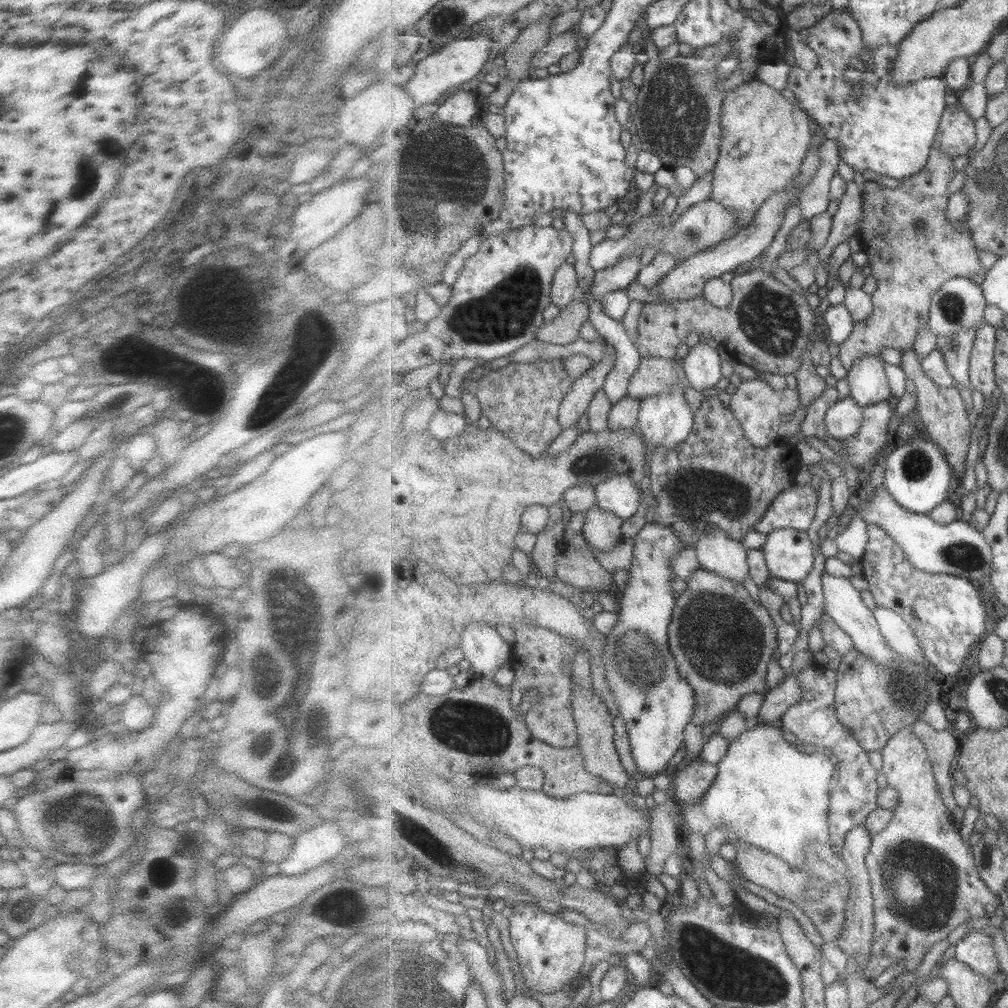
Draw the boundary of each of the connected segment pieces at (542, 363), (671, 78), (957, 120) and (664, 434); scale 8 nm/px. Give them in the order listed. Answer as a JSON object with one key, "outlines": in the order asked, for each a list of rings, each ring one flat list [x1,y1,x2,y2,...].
{"outlines":[[[561,359,537,360,529,364,499,363,489,366,477,377,466,377,464,386,473,394,482,409,482,415,491,421,492,426,510,439,529,456,539,458,549,450,551,443,564,431,559,424,562,399,565,399,575,379,565,370]],[[731,41,717,43,713,47,705,47,700,49,694,49,694,53,690,56,677,55,669,59,654,58,649,59,644,66,644,85,640,88,638,99,634,105,634,120,632,123,632,130,636,133,640,140,640,148,660,156,660,159,664,162,666,167,676,166,688,166,692,168,699,177,705,176,707,172,713,173,714,166,718,163,720,152,722,151,722,138,723,138,723,125,722,125,722,106,724,99,726,98,726,92,719,90,719,83,722,83,721,78,717,78,717,66,734,51,734,44]],[[959,102,949,105,943,113,933,147,957,158,969,155,977,143,976,119,971,118]],[[668,390,657,396,647,396,641,400,641,409,637,429,642,433,643,440,646,440,646,447,649,453,660,448,675,449,682,442,687,440,694,428,694,414,691,406,687,404,682,390]]]}

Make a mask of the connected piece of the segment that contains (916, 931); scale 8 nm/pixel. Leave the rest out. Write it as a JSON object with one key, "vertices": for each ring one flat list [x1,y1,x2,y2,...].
{"vertices":[[911,726,896,732,881,752,884,760,882,774,886,777,888,786,899,792,900,802,894,809,895,815,887,829,874,836,873,849,866,858,875,919,870,957,864,970,864,977,870,981,894,964,904,964,906,971,919,968,921,960,935,942,946,939,949,932,971,919,982,916,991,919,997,906,1001,905,1001,898,983,883,978,865,975,864,973,848,963,842,959,830,951,821,949,809,939,795,927,747,915,734,914,728]]}

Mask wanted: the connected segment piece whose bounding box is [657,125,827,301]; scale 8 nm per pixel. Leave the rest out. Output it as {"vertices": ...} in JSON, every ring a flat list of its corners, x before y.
{"vertices":[[818,125,817,132,817,136,812,136,812,149,804,160,802,172,794,178,794,184,788,186,784,192,772,194,772,197,768,198,767,202,759,209,755,220,750,226,743,228,731,238,723,239,721,243,714,244,713,247,709,247,706,251,698,252,697,255,693,255,689,260,680,262,672,272,665,276,665,280,657,288,665,301,691,301,703,297,705,285,709,280,723,276,727,272,733,272,743,264,753,262,765,248,769,248,769,244,775,240,775,234,777,234,777,230,779,230,779,226,783,222,785,210,793,203,794,196,800,194,819,170,821,162,819,139,824,138,827,140,827,138,820,125]]}

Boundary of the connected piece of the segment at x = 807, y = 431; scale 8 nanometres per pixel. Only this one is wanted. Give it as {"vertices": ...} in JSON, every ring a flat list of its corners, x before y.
{"vertices":[[827,387,819,399,815,400,807,408,807,415,800,424,801,433,805,437,816,437,820,440,828,434,826,429,826,416,830,409,840,402,842,398,838,395,838,389]]}

